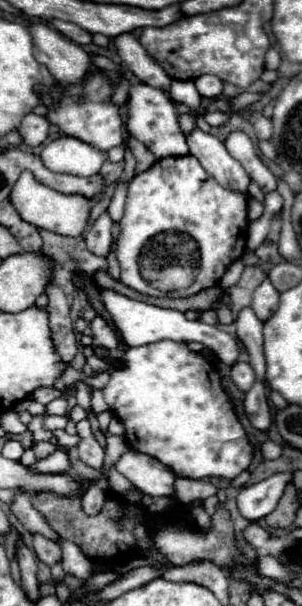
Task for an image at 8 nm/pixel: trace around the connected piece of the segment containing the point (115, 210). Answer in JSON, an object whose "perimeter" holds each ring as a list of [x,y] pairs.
{"perimeter":[[[119,183],[119,185],[117,185],[117,189],[115,189],[115,195],[113,195],[113,199],[111,199],[111,205],[109,205],[109,217],[111,217],[113,221],[119,221],[119,219],[123,217],[125,193],[127,193],[125,189],[127,189],[127,185]]]}

